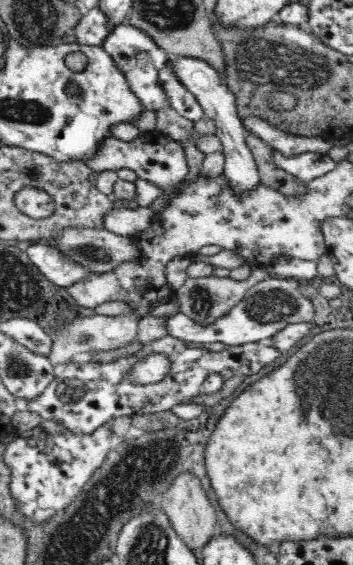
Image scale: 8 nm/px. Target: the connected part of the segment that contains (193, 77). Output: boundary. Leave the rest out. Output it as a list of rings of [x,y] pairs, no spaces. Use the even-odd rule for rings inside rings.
[[[173,57],[172,70],[174,70],[174,76],[180,79],[182,85],[185,85],[188,91],[196,96],[202,110],[204,110],[205,117],[210,118],[214,122],[214,126],[216,126],[215,133],[224,146],[223,175],[229,181],[229,186],[233,191],[250,191],[250,189],[254,189],[260,183],[258,168],[252,156],[252,151],[245,141],[245,131],[237,114],[235,95],[225,83],[225,77],[220,78],[220,72],[212,68],[208,62],[192,57]]]

